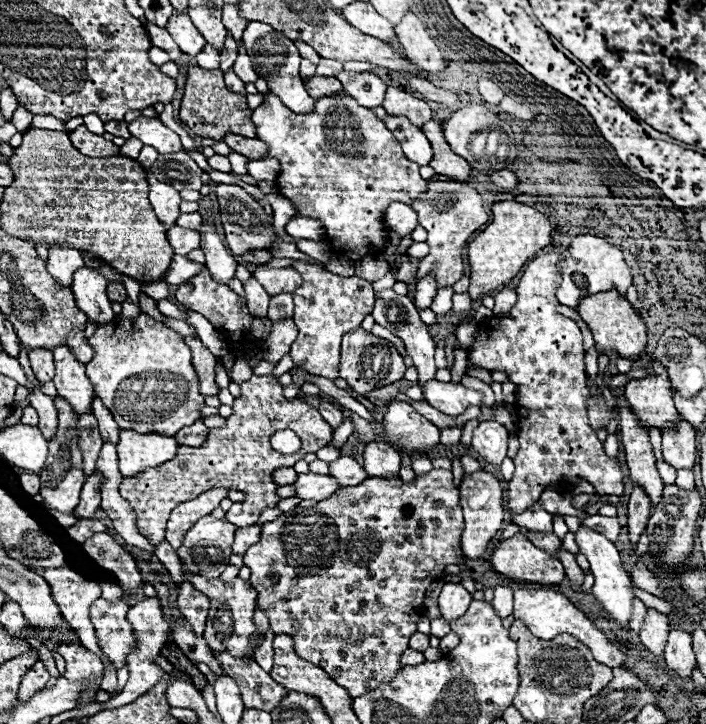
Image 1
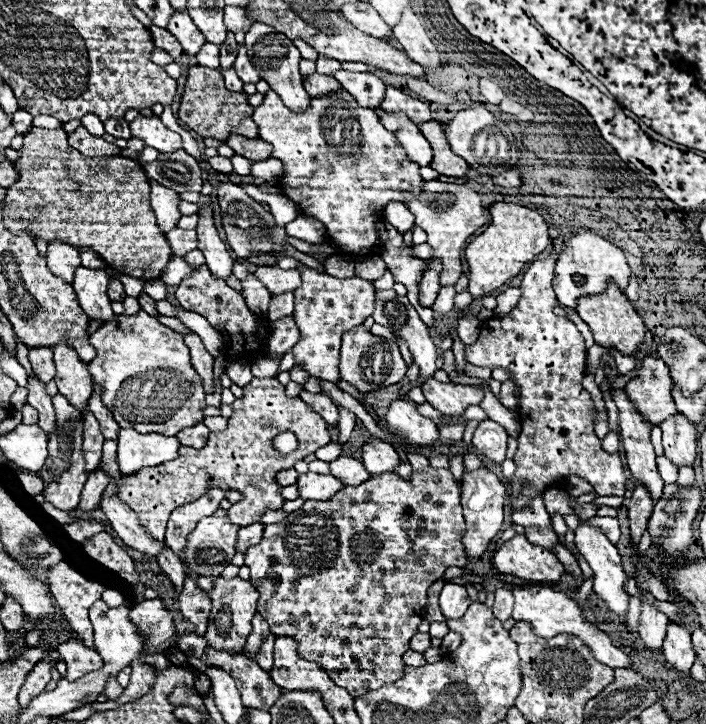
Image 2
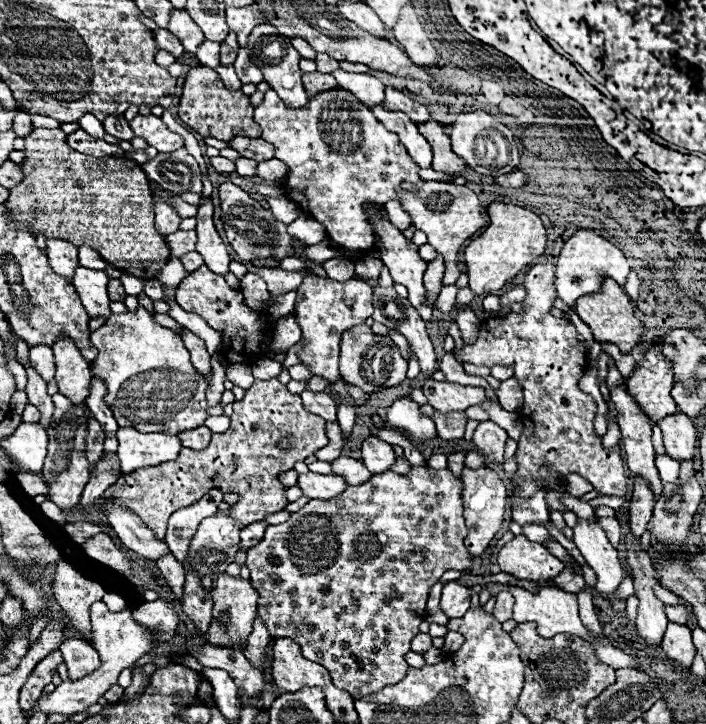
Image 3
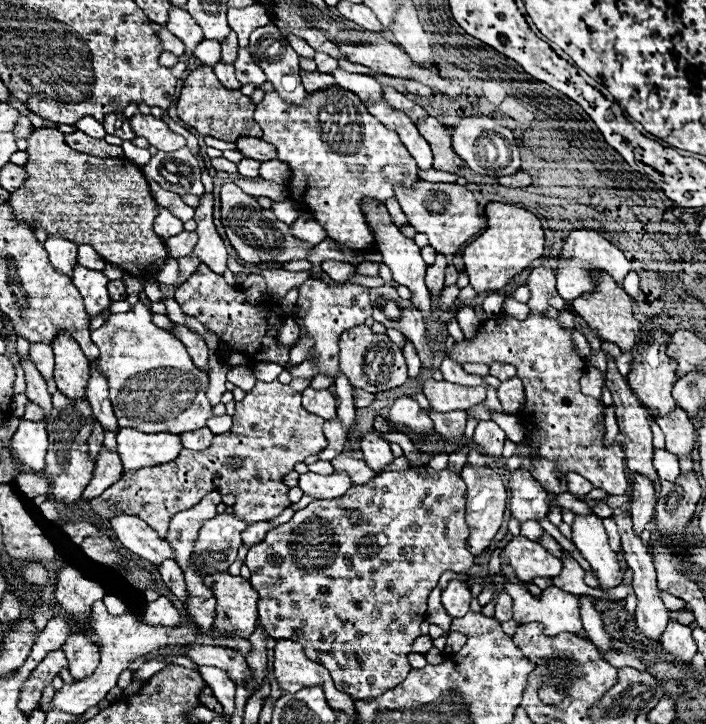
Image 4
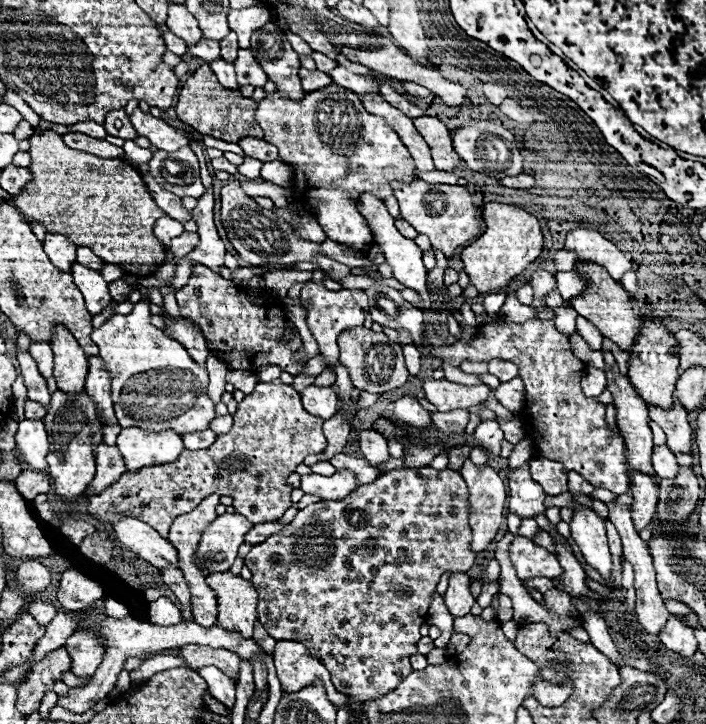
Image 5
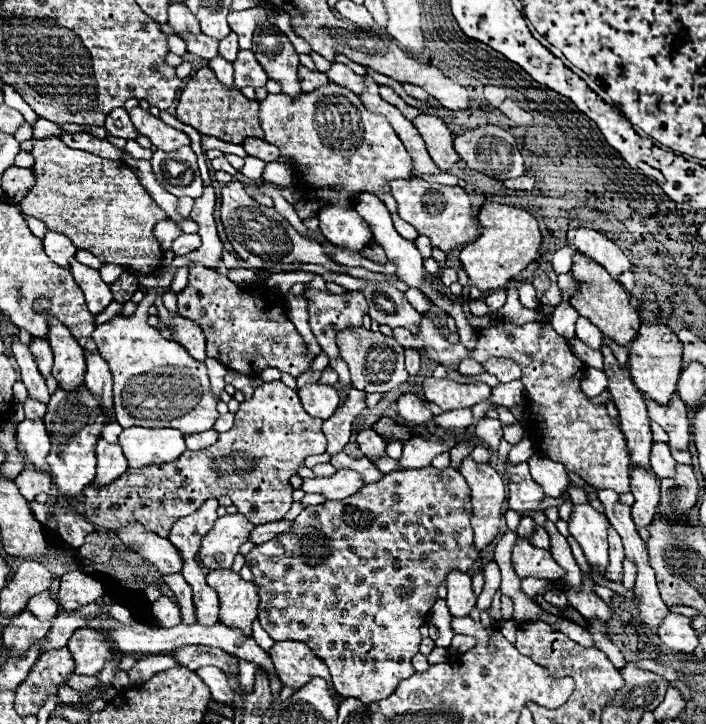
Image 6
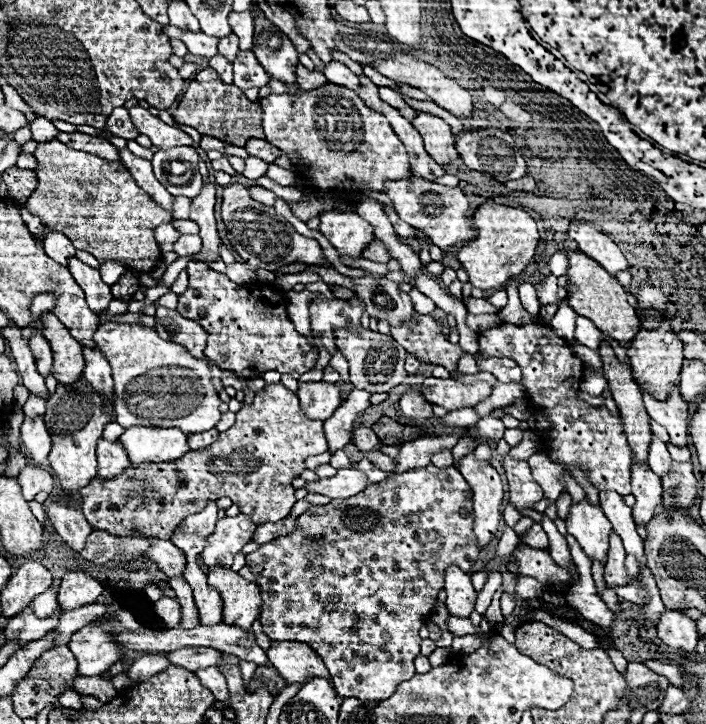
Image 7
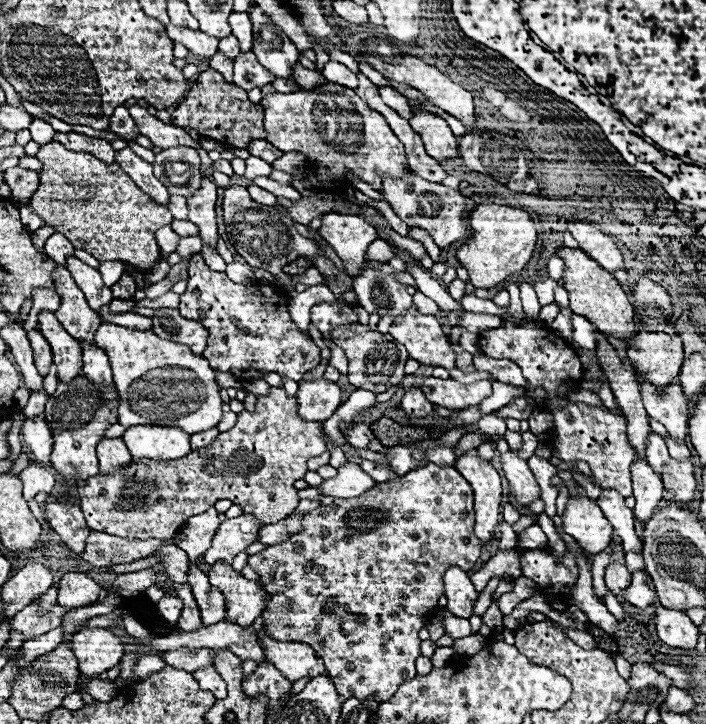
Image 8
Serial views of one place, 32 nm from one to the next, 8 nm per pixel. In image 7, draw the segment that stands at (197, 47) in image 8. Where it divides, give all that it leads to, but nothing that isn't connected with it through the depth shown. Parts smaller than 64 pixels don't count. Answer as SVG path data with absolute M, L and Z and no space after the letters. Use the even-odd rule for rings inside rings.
M172 25L164 26L164 32L170 38L178 38L188 46L190 54L202 56L202 58L212 58L216 56L216 48L218 48L218 40L212 40L212 36L204 36L204 32L176 32L176 28Z

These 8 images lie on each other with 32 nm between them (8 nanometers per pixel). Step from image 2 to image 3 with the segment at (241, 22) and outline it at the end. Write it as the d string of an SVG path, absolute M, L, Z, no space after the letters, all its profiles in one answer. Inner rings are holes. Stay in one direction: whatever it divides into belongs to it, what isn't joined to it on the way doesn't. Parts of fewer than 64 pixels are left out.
M226 8L226 24L232 32L236 32L240 46L246 46L248 32L252 32L252 28L260 22L264 22L260 16L260 8Z

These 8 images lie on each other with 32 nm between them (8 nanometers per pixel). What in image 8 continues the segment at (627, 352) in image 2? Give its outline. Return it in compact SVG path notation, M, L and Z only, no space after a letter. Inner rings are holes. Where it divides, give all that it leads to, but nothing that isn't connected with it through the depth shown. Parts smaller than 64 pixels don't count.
M560 248L556 254L560 254L566 262L564 270L564 288L570 294L570 308L574 314L586 316L602 334L630 340L636 334L636 322L634 322L634 308L628 302L628 294L622 290L618 280L600 268L590 256L586 256L580 250Z

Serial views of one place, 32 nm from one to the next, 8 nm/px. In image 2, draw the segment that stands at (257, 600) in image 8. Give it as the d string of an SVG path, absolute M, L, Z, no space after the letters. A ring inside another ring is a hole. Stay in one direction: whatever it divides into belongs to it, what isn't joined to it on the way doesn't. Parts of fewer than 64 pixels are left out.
M196 576L196 584L210 596L212 600L212 610L210 610L210 620L204 638L208 640L208 646L216 650L228 650L242 654L246 646L246 638L252 632L252 618L256 614L256 600L258 592L252 588L248 580L242 578L208 578L208 576Z

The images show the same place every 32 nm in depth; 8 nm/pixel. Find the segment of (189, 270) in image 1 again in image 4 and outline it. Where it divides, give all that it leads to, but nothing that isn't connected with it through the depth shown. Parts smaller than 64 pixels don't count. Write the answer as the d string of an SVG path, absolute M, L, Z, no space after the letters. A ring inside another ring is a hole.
M168 258L166 264L160 268L160 272L156 274L156 280L162 284L168 284L168 286L176 286L178 278L180 278L180 264L178 264L178 260Z

